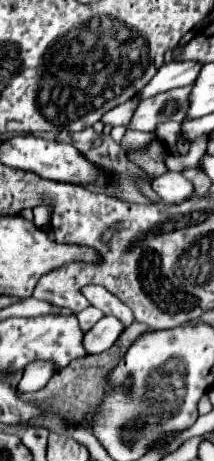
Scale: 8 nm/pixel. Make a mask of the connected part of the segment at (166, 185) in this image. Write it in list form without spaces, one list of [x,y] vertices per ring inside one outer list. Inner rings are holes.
[[[166,171],[152,179],[152,189],[166,201],[166,203],[182,203],[194,191],[194,185],[176,171]]]

